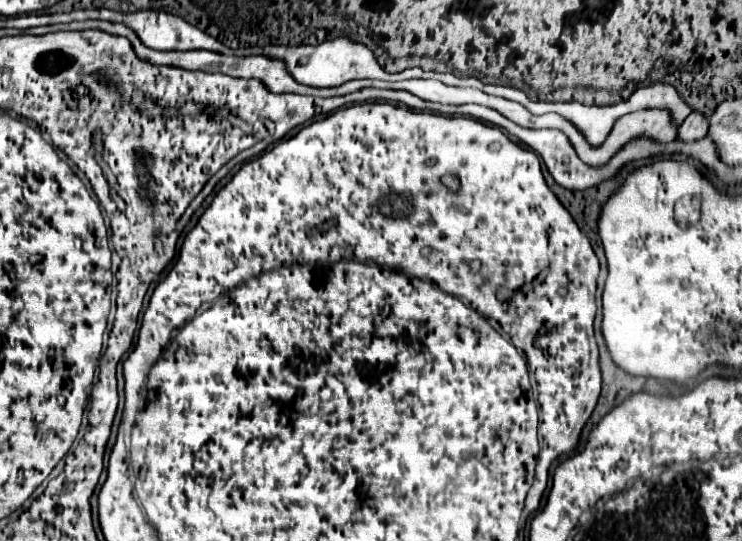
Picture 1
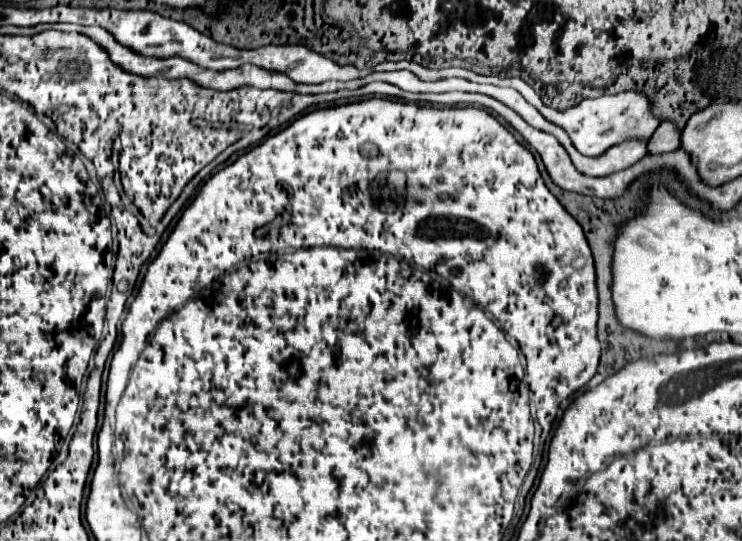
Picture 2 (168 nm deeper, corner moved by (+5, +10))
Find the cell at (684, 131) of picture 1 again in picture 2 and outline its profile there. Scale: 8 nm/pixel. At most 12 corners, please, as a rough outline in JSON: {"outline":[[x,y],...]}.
{"outline":[[662,121],[648,141],[648,153],[680,147],[682,131],[674,121]]}

